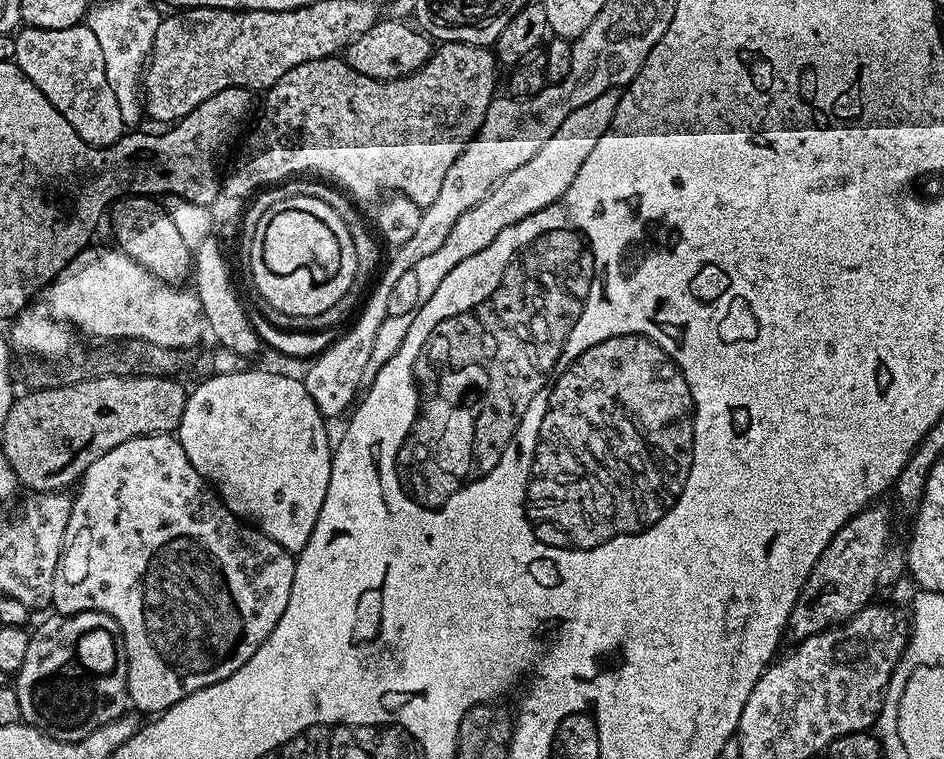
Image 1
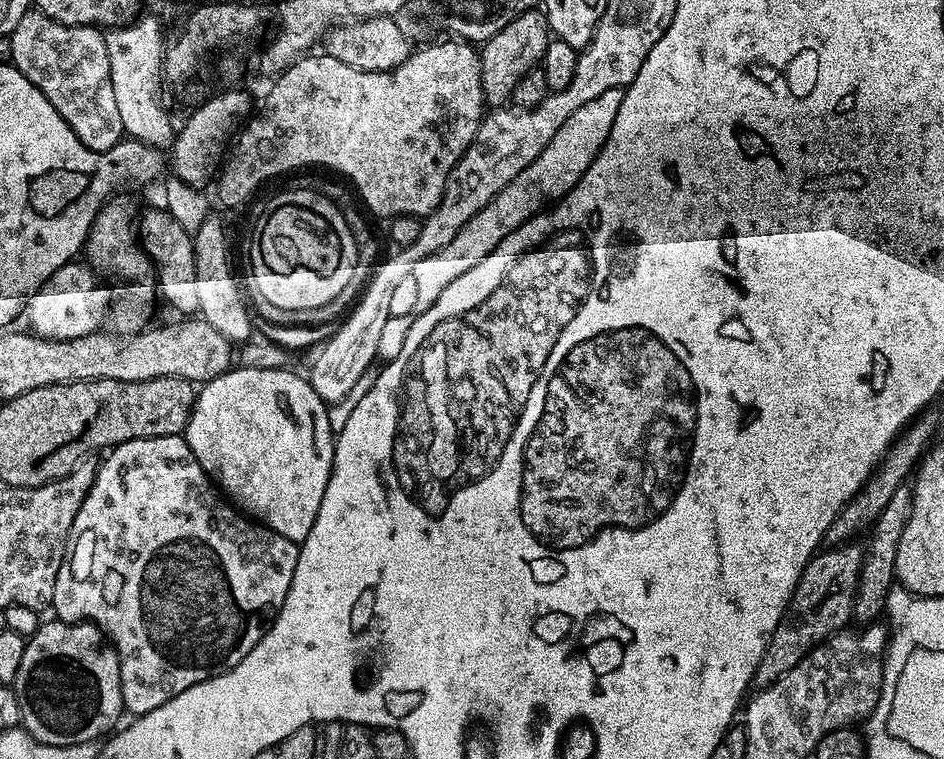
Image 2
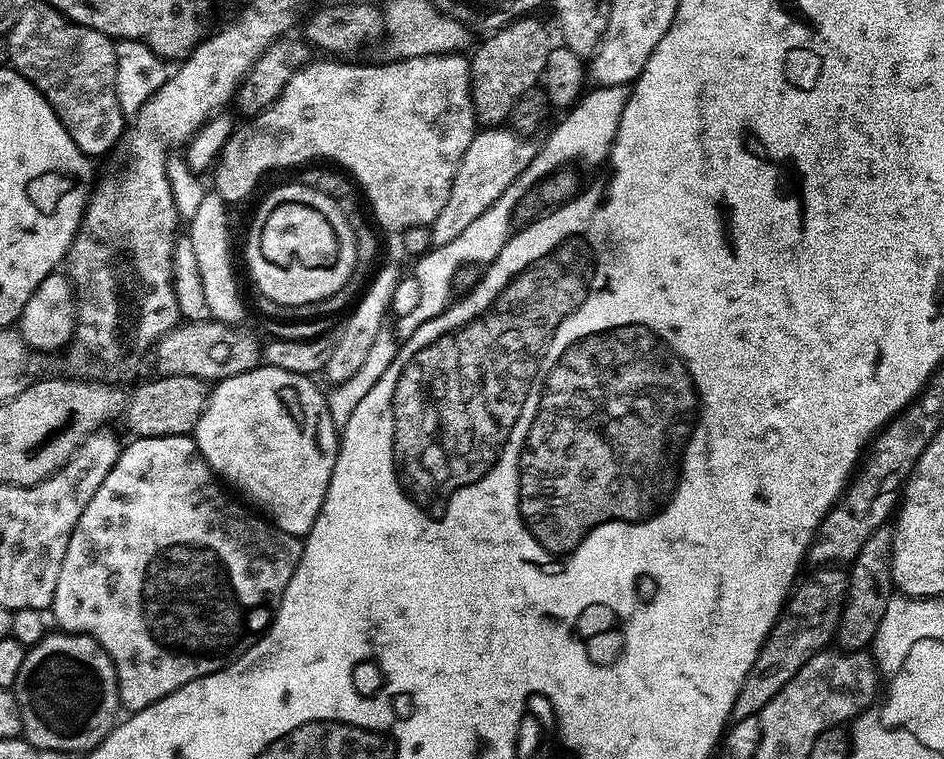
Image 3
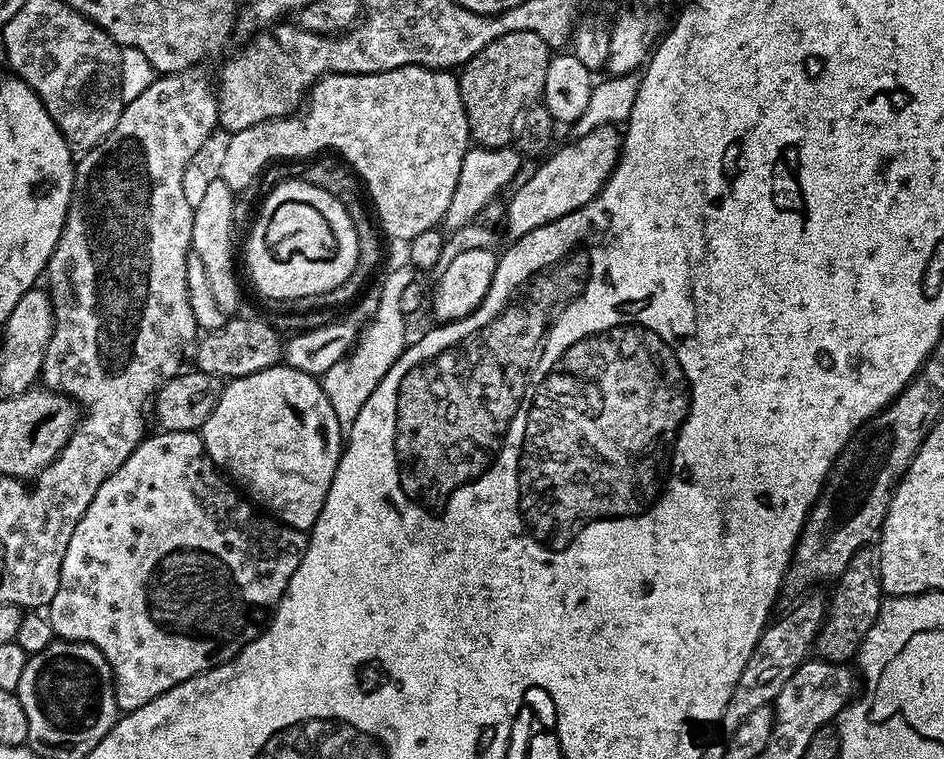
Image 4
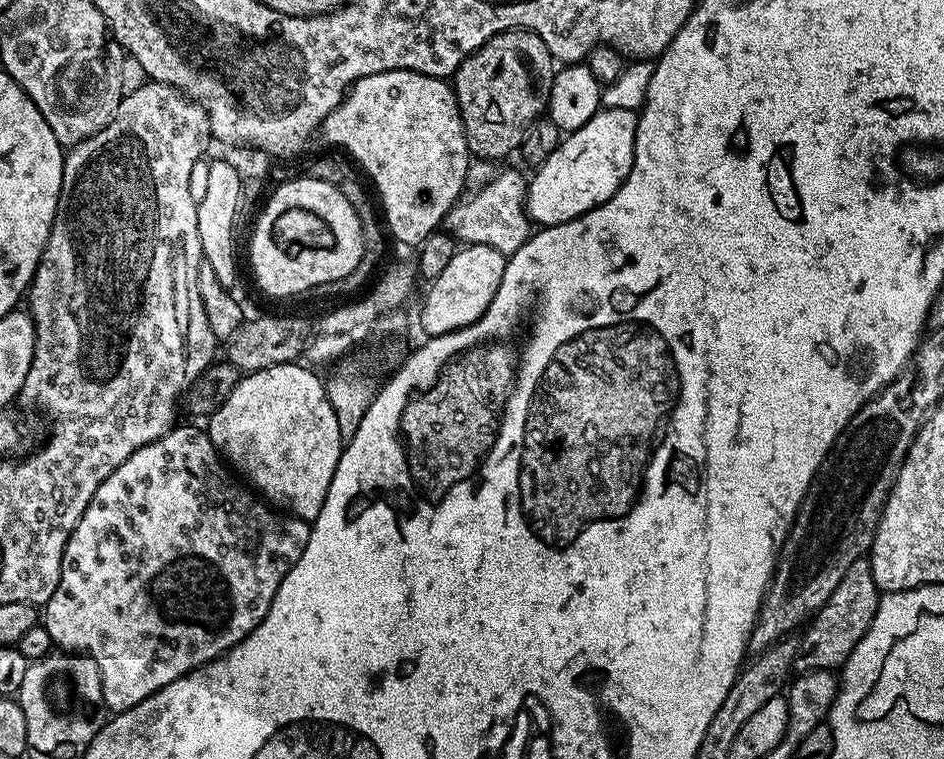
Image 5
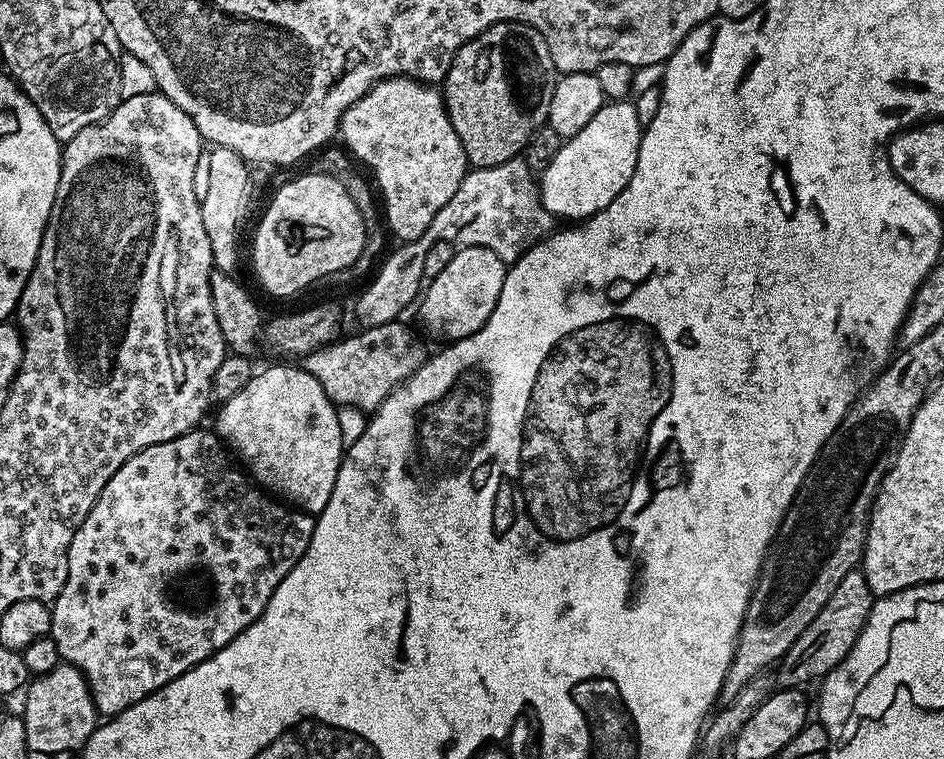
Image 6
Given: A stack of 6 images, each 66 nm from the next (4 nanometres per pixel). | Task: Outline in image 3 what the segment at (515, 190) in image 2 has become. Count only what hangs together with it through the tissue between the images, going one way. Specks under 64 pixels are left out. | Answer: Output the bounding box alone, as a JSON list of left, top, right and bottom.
[399,84,629,333]

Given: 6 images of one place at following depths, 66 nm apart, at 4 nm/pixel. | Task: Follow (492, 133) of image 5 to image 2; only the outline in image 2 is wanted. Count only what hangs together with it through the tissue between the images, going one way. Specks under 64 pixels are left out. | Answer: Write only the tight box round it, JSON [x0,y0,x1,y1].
[479,10,549,106]

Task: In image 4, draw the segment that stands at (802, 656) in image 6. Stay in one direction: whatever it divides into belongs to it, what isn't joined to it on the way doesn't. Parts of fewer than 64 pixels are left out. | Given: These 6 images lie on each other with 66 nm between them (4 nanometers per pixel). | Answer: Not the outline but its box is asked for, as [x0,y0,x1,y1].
[814,546,886,664]

